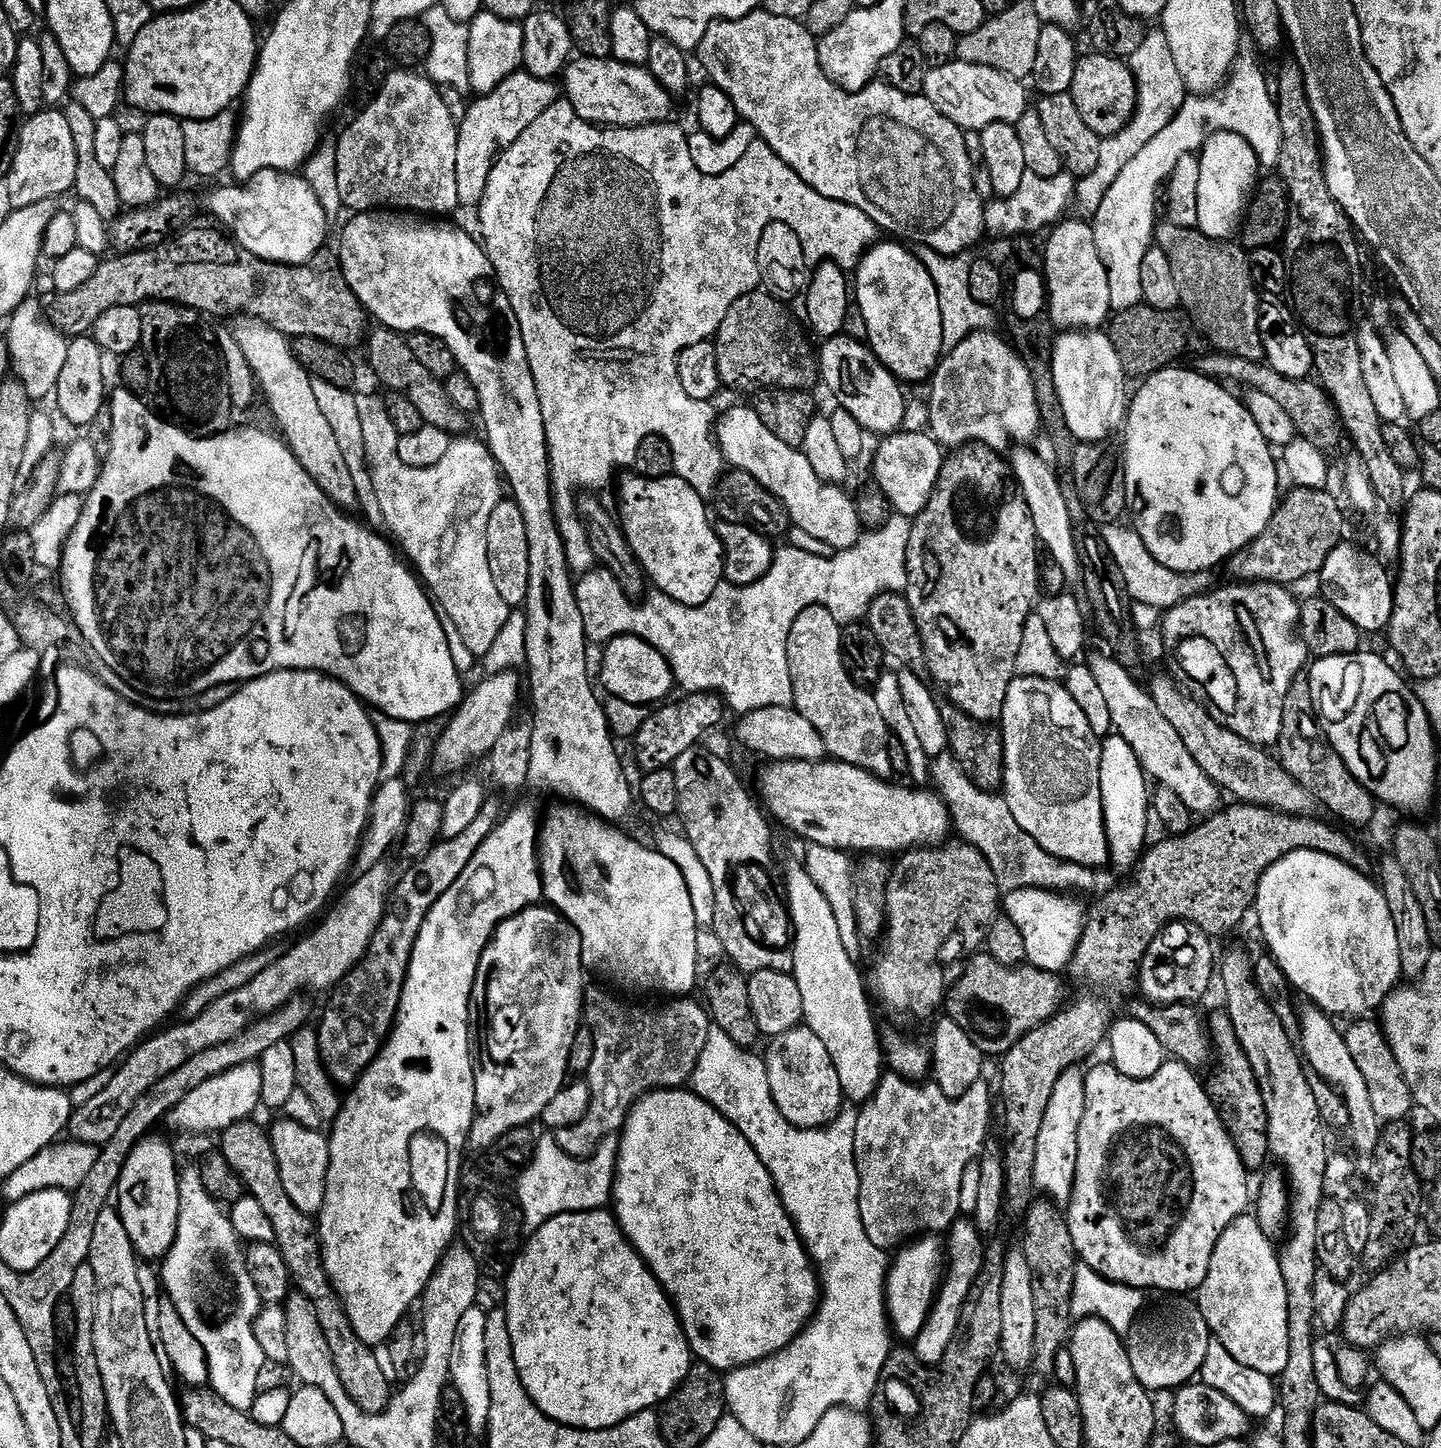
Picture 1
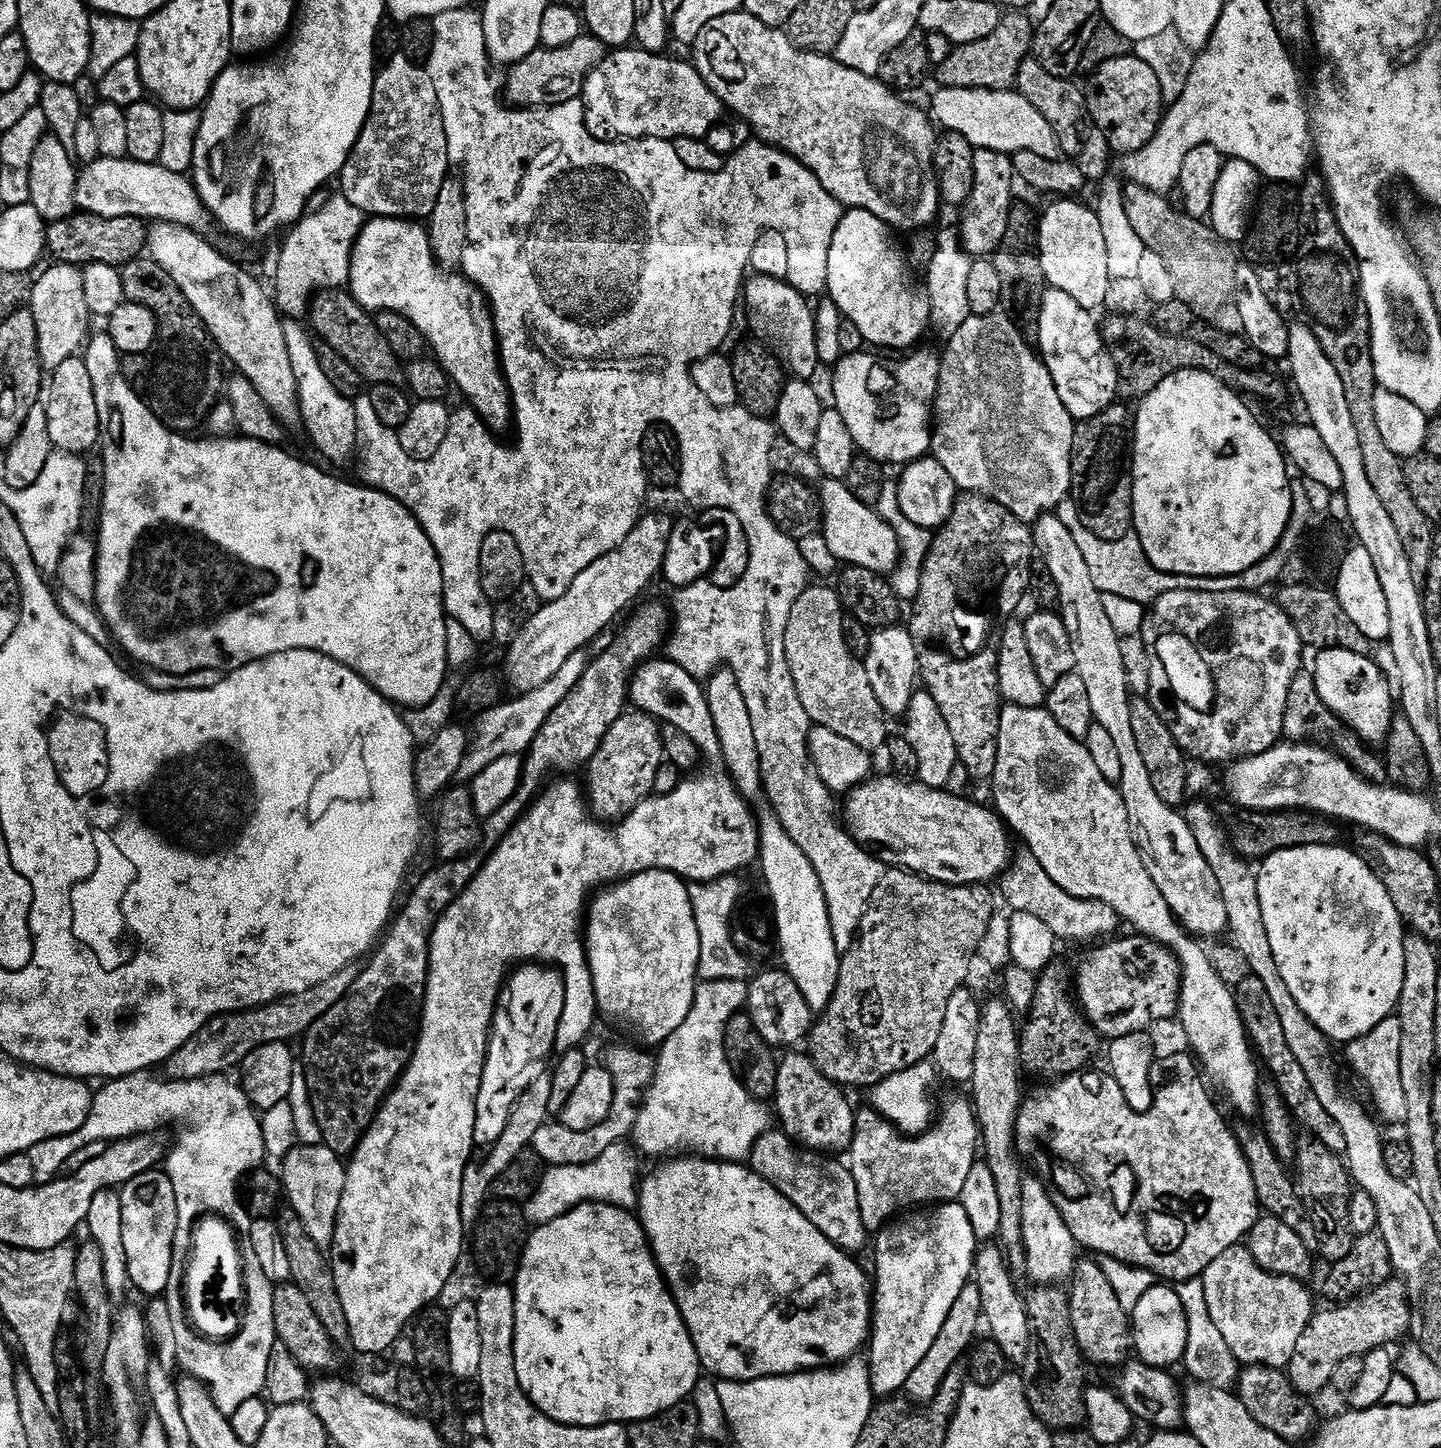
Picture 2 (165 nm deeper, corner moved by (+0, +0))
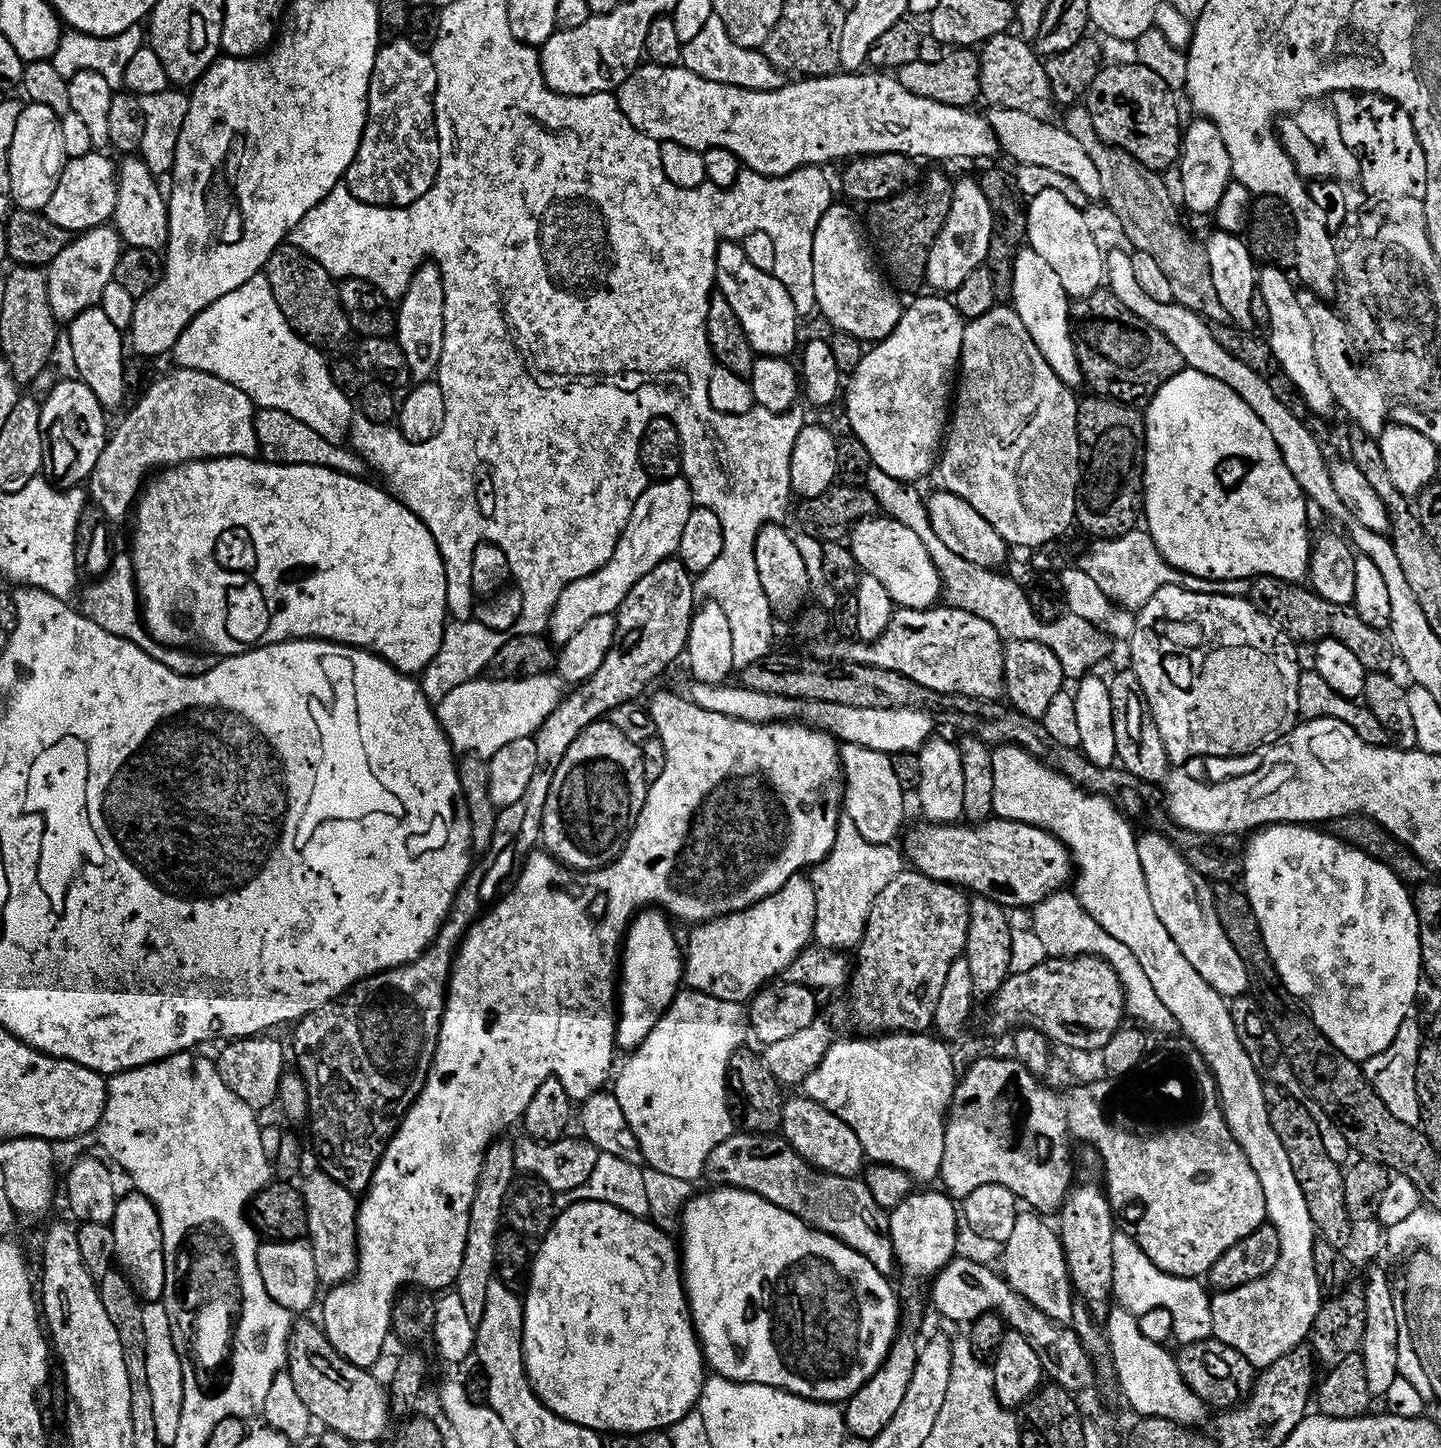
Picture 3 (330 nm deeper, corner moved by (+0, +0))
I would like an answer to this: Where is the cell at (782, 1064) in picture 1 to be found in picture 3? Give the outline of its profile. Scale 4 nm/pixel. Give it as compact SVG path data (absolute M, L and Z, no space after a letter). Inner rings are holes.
M799 1094L793 1100L782 1104L782 1135L791 1148L802 1159L807 1160L821 1172L829 1172L842 1178L856 1178L865 1171L866 1157L862 1142L850 1126L826 1110L818 1102L808 1099L807 1095ZM861 1171L861 1172L860 1172Z

